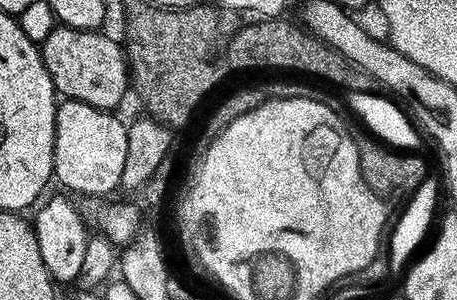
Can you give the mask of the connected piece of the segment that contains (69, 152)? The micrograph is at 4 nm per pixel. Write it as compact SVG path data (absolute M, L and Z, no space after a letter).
M64 99L55 109L55 171L56 181L60 180L66 191L81 192L85 196L107 196L123 182L125 154L127 153L127 130L115 117L114 111L94 108L85 102Z

